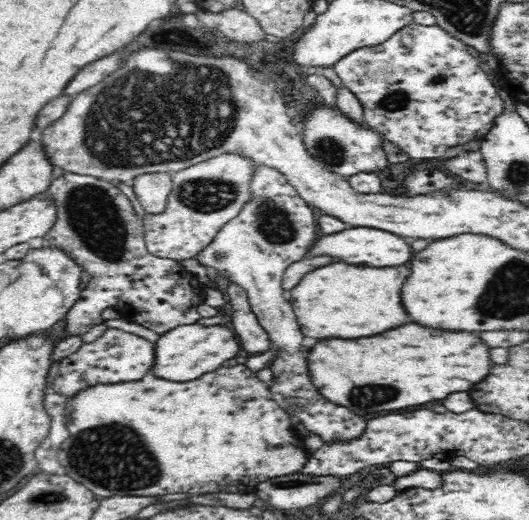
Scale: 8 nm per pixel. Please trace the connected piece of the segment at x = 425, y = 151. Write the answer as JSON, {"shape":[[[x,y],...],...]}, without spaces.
{"shape":[[[412,21],[393,33],[381,44],[356,49],[334,66],[350,92],[362,102],[364,123],[378,130],[384,139],[395,143],[414,159],[442,157],[448,147],[480,140],[490,131],[494,117],[504,107],[502,92],[481,69],[477,57],[470,53],[468,44],[450,35],[438,25],[418,25]]]}

